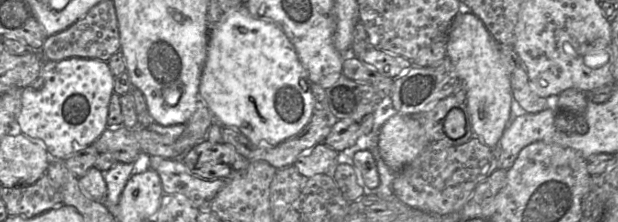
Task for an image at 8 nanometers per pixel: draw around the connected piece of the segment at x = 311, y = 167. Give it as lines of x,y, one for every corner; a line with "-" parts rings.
320,143
300,155
293,166
305,178
310,178
317,174
332,173
342,159
346,159
346,154
339,154
326,144

